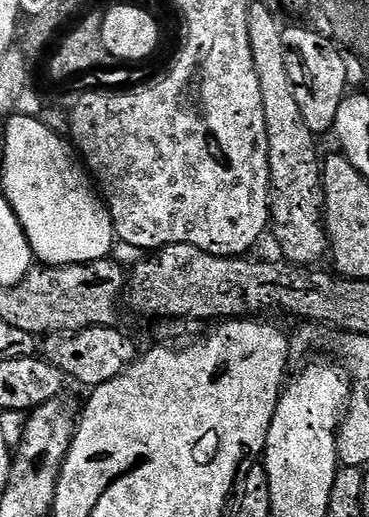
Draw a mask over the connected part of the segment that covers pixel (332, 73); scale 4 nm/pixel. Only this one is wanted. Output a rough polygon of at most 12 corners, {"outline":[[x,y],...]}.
{"outline":[[309,27],[283,30],[295,101],[318,137],[350,90],[346,52]]}

